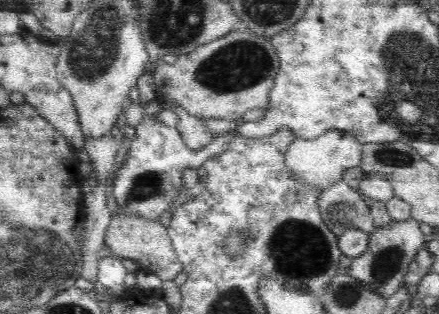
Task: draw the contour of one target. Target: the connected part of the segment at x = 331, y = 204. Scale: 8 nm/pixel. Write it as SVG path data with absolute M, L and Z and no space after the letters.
M341 180L320 191L319 209L323 221L338 237L351 228L362 228L364 232L372 230L370 209L363 200L363 195Z

